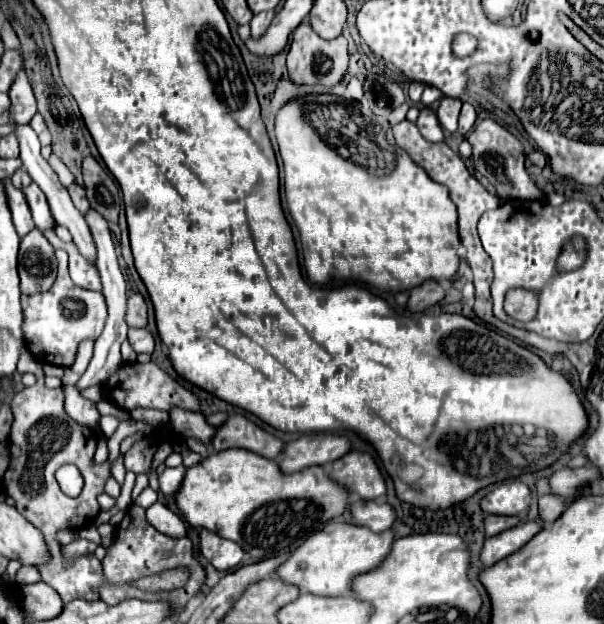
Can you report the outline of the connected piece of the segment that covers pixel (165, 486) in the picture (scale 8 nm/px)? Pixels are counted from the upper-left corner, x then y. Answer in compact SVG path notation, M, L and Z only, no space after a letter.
M184 465L166 467L164 473L160 475L160 489L162 489L166 495L174 497L176 491L178 491L178 487L180 487L180 483L182 483L182 479L184 479L184 473L186 473L186 467L184 467Z

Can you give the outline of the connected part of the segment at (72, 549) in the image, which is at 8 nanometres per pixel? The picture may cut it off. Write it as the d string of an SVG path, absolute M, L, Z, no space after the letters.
M78 539L78 541L74 541L74 543L70 543L70 545L66 545L66 547L64 547L64 555L70 559L70 557L74 557L74 555L94 553L94 549L96 549L96 547L98 547L98 545L96 545L96 543L92 543L92 541Z

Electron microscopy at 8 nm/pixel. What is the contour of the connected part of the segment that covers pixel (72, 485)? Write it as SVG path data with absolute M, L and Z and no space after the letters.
M64 465L56 471L56 479L62 487L62 491L70 497L76 497L82 491L82 475L74 465Z

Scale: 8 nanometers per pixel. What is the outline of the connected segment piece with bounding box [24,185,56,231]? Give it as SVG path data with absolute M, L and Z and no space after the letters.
M28 187L24 189L26 193L26 199L28 199L28 205L30 205L30 211L32 211L32 217L34 217L34 223L40 231L48 231L48 229L54 229L56 223L54 223L54 217L50 213L50 207L48 207L48 201L46 201L46 195L40 191L40 187Z

